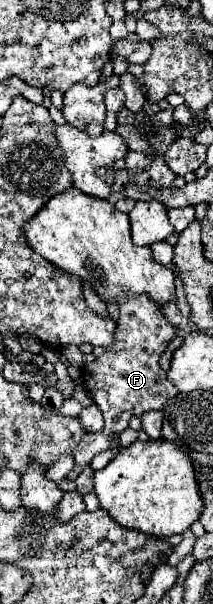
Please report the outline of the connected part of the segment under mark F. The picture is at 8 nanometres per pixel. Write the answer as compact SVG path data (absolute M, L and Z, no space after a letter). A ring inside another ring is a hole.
M139 295L133 299L119 301L119 323L113 335L113 345L107 347L107 351L93 363L85 365L85 387L89 389L89 395L93 397L97 407L103 411L105 427L101 429L101 433L83 435L73 453L75 465L69 471L67 479L75 481L97 453L109 451L113 447L111 441L123 429L129 427L131 417L141 417L147 411L161 409L167 397L177 395L177 387L173 387L173 383L167 381L167 373L159 365L159 359L167 349L167 343L175 335L177 329L173 331L173 327L165 321L163 313L159 311L159 305L149 301L149 297Z

